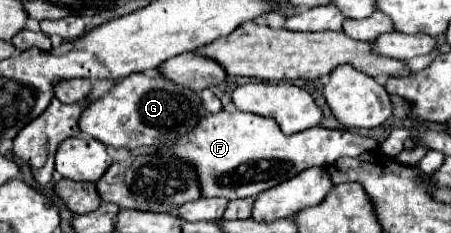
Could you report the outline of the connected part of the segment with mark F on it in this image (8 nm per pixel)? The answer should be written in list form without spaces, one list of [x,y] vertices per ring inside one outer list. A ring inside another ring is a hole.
[[[222,110],[218,114],[208,114],[206,118],[202,118],[192,132],[184,134],[176,142],[172,154],[196,166],[202,196],[222,196],[234,200],[262,194],[264,190],[270,190],[272,186],[294,178],[306,168],[330,166],[338,158],[358,158],[360,154],[376,148],[378,142],[374,138],[366,138],[348,130],[314,126],[300,134],[286,136],[272,118],[238,110]]]

